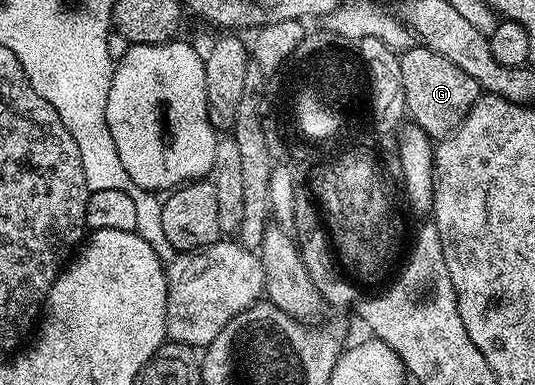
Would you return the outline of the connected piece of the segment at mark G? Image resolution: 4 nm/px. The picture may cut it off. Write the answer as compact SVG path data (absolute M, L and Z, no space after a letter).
M409 46L400 54L400 68L411 125L422 128L422 132L426 132L433 140L453 134L470 108L482 97L481 88L473 78L466 76L466 72L458 68L458 64L450 64L446 56L438 56L438 52L434 52L429 46Z

